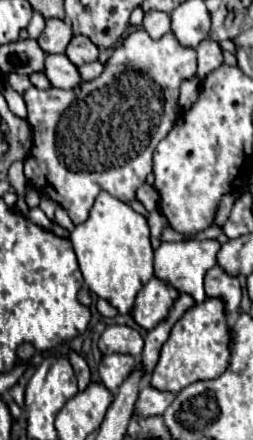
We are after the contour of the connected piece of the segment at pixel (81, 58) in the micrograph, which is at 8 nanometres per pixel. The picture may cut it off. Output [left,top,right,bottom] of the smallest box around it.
[65,35,99,65]

